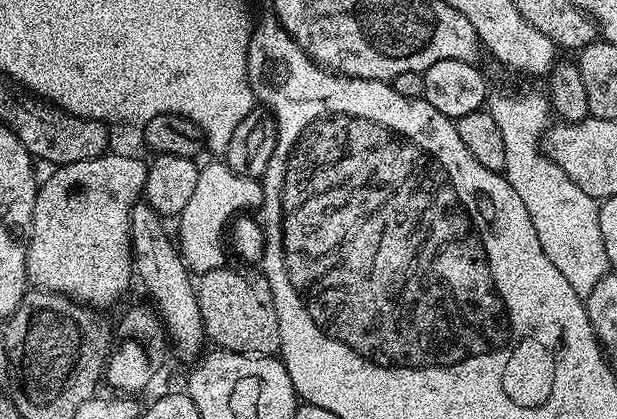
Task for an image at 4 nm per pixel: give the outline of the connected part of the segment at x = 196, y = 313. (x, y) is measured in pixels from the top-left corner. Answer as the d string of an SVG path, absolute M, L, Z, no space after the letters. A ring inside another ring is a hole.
M145 202L130 206L130 243L132 245L132 268L142 275L142 284L148 295L154 299L153 307L160 317L166 338L172 349L172 356L183 360L186 366L193 365L203 355L202 344L207 343L204 322L200 318L198 290L195 277L182 261L181 251L166 233L164 218Z

